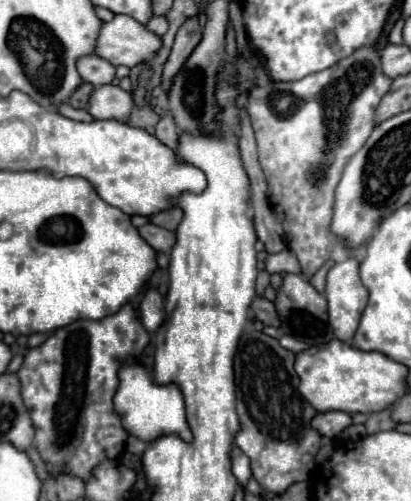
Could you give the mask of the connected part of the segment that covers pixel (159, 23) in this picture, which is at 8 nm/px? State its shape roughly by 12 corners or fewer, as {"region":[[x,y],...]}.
{"region":[[153,17],[145,25],[155,35],[165,35],[167,19]]}

